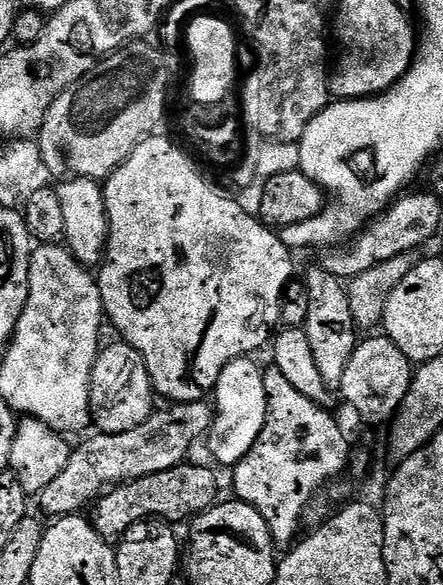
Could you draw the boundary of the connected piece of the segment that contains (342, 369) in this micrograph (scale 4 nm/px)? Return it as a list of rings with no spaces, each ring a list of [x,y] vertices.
[[[316,266],[308,273],[303,273],[302,279],[306,294],[310,294],[310,306],[303,326],[306,342],[310,342],[310,350],[314,353],[314,363],[322,374],[322,382],[326,382],[328,388],[336,390],[342,382],[342,374],[346,374],[346,366],[350,366],[350,358],[358,343],[358,329],[350,314],[348,289],[345,281],[327,272],[323,266]]]

